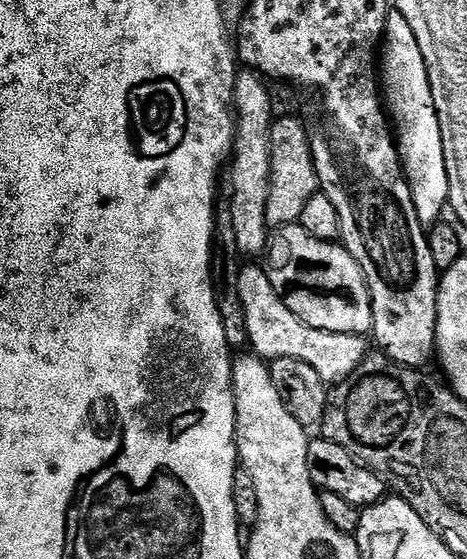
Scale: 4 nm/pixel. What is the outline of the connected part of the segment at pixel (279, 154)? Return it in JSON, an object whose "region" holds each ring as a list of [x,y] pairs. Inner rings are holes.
{"region":[[[287,115],[284,119],[276,118],[271,127],[271,184],[269,185],[269,205],[265,209],[268,228],[276,229],[298,224],[302,210],[309,202],[309,197],[320,194],[319,174],[315,168],[315,158],[311,152],[311,136],[306,122]]]}

